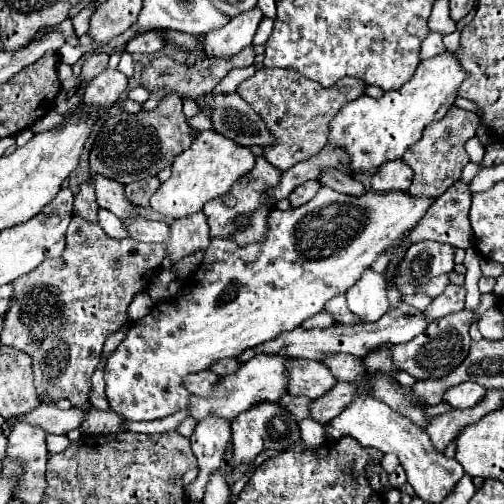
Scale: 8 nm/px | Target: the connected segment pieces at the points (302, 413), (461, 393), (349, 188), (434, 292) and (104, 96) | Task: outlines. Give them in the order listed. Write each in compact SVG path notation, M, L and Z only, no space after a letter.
M283 395L283 399L281 401L277 401L281 407L285 407L285 409L289 409L289 413L293 415L293 417L297 417L299 421L301 419L305 419L305 417L309 417L309 399L307 397L293 397L293 395Z
M461 383L459 387L451 387L445 391L445 401L455 407L455 409L467 409L467 407L475 407L481 399L485 399L487 389L477 385L477 383Z
M327 171L325 175L319 177L319 183L345 195L365 195L363 183L355 181L351 175L345 175L341 171Z
M439 275L439 277L433 277L429 283L425 283L425 287L421 287L421 291L417 293L425 293L429 297L437 297L441 295L441 291L449 285L449 277L447 275Z
M105 69L101 75L93 77L87 83L83 103L91 105L113 105L119 101L121 93L127 87L127 77L121 71L115 69Z

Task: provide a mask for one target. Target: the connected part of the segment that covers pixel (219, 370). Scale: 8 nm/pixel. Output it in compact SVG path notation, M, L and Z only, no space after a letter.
M219 359L219 361L213 363L213 367L209 367L209 371L217 373L217 375L229 375L229 373L237 371L239 365L241 365L241 363L239 363L237 359Z

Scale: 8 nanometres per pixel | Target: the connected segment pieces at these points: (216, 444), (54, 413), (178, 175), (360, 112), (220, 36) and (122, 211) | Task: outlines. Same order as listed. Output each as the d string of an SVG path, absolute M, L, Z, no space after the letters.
M207 417L201 423L197 423L193 435L191 435L191 447L199 463L199 475L189 485L187 497L189 501L201 501L211 471L219 469L219 463L223 459L225 447L231 441L231 423L225 419Z
M39 405L37 409L33 409L31 413L19 417L19 419L11 419L9 423L13 425L15 421L27 421L33 425L39 425L41 429L45 429L47 433L55 433L55 435L67 435L71 429L79 429L79 425L83 423L83 419L87 417L87 409L79 409L79 407L71 407L67 411L59 409L57 405Z
M201 131L193 145L181 155L177 155L171 167L171 177L159 185L159 189L153 193L149 201L151 209L171 219L197 213L201 211L205 201L225 195L241 175L253 169L253 165L255 155L249 147L239 147L235 141L219 135L217 131Z
M445 51L433 59L425 59L399 91L385 91L381 99L361 95L349 101L329 125L329 143L343 147L351 155L351 169L355 173L375 171L381 163L401 159L407 147L421 139L421 133L429 123L445 117L465 75L469 73L457 63L455 53Z
M253 7L251 11L233 17L225 27L205 35L203 41L205 51L211 57L221 57L221 59L231 59L233 55L241 53L241 49L251 45L261 17L263 15L259 7Z
M93 175L91 181L95 185L97 203L99 203L101 209L107 209L121 219L125 219L129 215L137 215L137 209L125 199L121 183L117 183L113 179L107 179L103 175Z

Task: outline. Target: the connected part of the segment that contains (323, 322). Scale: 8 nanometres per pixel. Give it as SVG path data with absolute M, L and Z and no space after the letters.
M319 313L317 317L311 317L307 320L305 320L301 327L310 330L313 328L321 328L321 329L327 329L329 325L333 325L335 321L333 321L333 317L329 317L329 315L325 315L325 313Z

